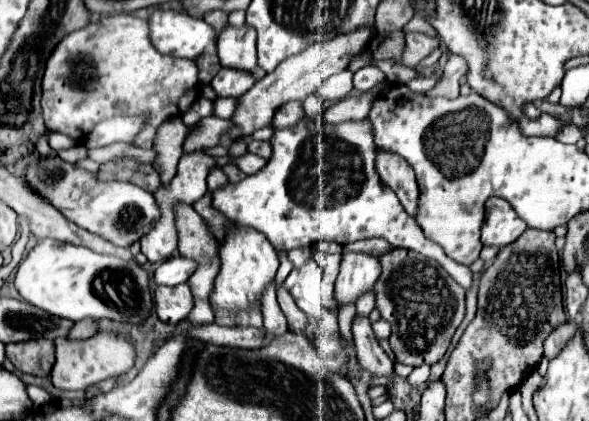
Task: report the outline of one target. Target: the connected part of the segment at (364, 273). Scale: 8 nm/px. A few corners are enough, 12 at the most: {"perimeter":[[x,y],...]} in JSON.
{"perimeter":[[344,252],[336,312],[356,304],[380,276],[374,256]]}

